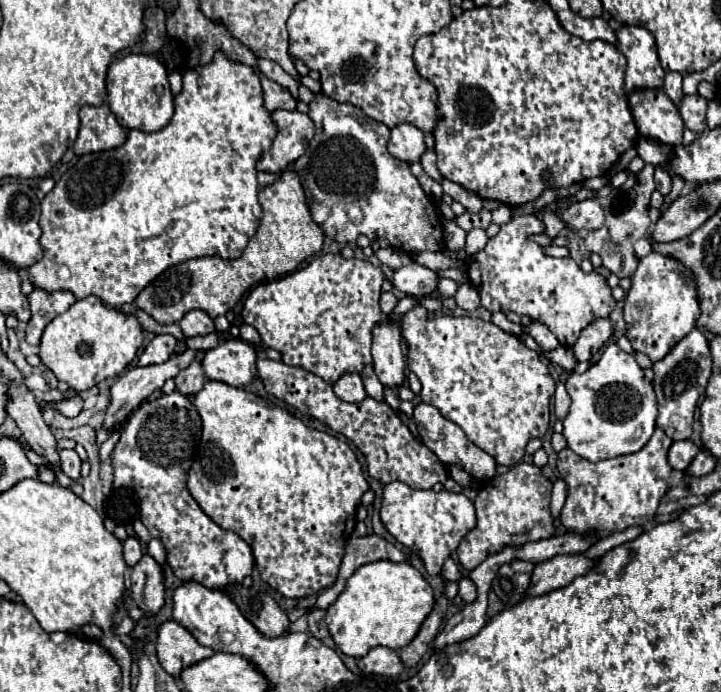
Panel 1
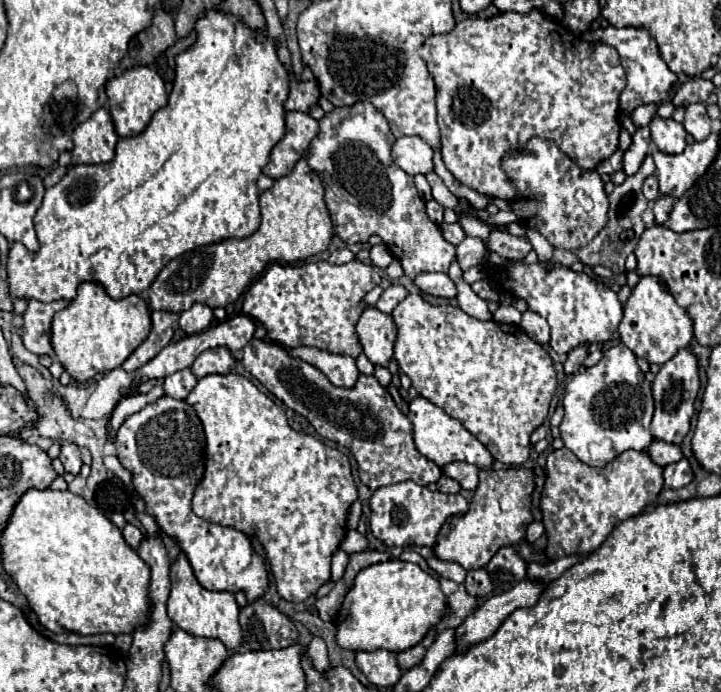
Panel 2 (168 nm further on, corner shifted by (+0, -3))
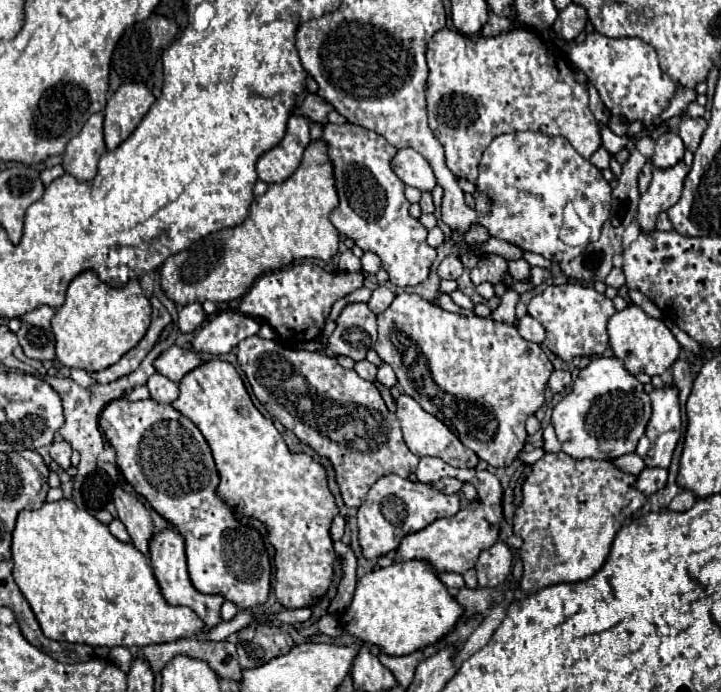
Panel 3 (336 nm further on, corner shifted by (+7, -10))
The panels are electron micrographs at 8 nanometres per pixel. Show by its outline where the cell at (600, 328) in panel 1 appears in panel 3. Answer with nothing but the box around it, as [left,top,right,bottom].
[549,369,571,393]

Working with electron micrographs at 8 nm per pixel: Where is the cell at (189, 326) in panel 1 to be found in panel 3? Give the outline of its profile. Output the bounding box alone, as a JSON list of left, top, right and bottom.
[179,303,207,333]

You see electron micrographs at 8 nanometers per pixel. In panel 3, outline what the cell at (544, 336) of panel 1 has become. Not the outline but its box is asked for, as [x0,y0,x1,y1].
[517,315,545,345]

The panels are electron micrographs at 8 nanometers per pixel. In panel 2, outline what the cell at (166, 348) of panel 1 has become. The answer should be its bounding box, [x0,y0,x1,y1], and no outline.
[120,310,178,374]

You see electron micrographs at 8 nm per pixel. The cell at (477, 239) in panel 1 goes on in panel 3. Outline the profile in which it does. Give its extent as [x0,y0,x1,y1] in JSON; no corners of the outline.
[437,255,463,279]

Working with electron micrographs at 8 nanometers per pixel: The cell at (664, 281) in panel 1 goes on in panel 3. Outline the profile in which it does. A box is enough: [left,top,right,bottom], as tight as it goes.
[607,303,681,375]

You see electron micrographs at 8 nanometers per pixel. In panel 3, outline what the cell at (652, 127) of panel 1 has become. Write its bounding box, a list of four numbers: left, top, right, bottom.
[651,131,685,169]

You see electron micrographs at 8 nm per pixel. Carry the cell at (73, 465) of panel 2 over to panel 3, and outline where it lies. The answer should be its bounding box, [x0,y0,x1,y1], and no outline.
[51,441,71,469]

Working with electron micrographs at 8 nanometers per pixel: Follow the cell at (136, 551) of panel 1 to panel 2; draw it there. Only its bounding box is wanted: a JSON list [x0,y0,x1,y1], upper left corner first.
[122,524,142,550]

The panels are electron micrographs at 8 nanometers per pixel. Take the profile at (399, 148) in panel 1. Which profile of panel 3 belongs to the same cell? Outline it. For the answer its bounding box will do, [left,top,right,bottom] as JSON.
[391,147,437,191]

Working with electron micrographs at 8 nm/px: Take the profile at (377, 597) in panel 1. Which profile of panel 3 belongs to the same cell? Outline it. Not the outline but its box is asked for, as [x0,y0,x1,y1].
[341,561,463,655]

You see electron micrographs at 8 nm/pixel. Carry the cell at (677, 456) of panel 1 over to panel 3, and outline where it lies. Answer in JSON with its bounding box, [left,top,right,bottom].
[613,453,647,475]

